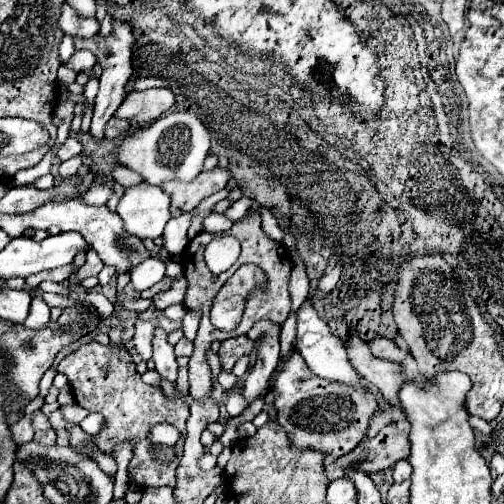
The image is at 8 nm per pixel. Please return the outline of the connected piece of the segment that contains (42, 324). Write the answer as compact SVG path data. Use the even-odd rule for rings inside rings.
M35 296L31 302L31 312L29 312L27 320L23 322L23 326L31 328L31 330L43 330L43 328L47 328L47 322L49 322L49 306L41 298Z

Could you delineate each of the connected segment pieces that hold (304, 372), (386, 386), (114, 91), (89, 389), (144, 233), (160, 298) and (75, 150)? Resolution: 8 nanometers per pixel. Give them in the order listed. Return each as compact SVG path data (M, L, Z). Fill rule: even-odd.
M293 352L293 356L283 362L283 368L275 376L273 396L279 422L291 438L291 446L295 450L321 450L323 454L327 454L329 460L347 454L363 440L369 420L377 410L377 400L373 394L361 394L353 386L327 382L311 374L299 352Z
M353 330L349 332L347 354L349 354L353 366L357 368L359 376L365 382L369 382L371 386L375 386L381 392L381 396L385 398L387 404L403 410L399 406L399 386L403 386L403 382L409 382L411 378L403 372L401 364L375 358L371 354L367 342L359 340Z
M115 20L113 22L113 34L107 40L98 33L89 39L73 38L73 42L75 42L75 50L87 49L91 51L102 68L102 74L99 78L99 94L95 98L95 110L93 110L93 124L91 124L91 130L89 130L93 140L101 142L105 124L109 122L113 112L121 106L121 102L125 98L125 84L133 74L133 70L131 70L131 46L135 42L133 30L127 22Z
M89 342L83 344L77 352L65 356L61 364L57 366L57 372L65 374L69 378L69 386L73 392L73 398L79 406L87 410L97 410L105 416L107 426L99 430L95 436L95 444L103 454L113 454L113 448L119 442L131 442L133 444L133 458L129 462L129 482L137 484L141 490L149 486L175 486L175 468L177 460L181 458L183 452L183 442L185 442L185 422L189 418L189 406L185 406L181 400L177 402L167 402L163 396L161 388L149 386L141 380L141 374L135 370L135 362L125 346L115 346L115 344L99 344L99 342ZM169 422L173 424L179 432L181 438L177 440L175 448L175 458L171 462L159 462L155 458L155 442L149 440L151 428L155 424Z
M139 184L127 188L119 200L117 214L125 222L125 230L137 238L159 238L163 226L169 222L169 196L151 184Z
M181 276L181 278L173 278L169 290L163 290L159 294L153 296L153 302L157 308L165 308L165 306L171 306L171 304L182 303L185 296L185 290L187 290L187 280Z
M69 136L69 138L61 144L61 148L59 148L59 152L57 152L57 158L63 162L63 160L69 160L69 158L77 156L81 150L83 150L83 148L81 148L79 140L77 140L75 136Z

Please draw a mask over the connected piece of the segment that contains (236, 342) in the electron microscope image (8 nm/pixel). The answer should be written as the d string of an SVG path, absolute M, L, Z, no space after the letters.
M239 336L239 338L229 338L229 340L225 340L225 342L221 344L221 350L219 350L221 366L223 366L225 370L231 370L233 364L235 364L239 358L243 358L243 356L247 356L247 354L253 352L253 346L255 346L255 342L251 342L247 336Z

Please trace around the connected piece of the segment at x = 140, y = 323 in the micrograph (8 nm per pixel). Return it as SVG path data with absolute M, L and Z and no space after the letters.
M137 320L135 322L135 338L133 338L133 344L137 348L137 352L141 354L141 358L147 362L151 358L151 352L153 352L153 340L155 336L155 324L151 322L145 322L145 320Z

